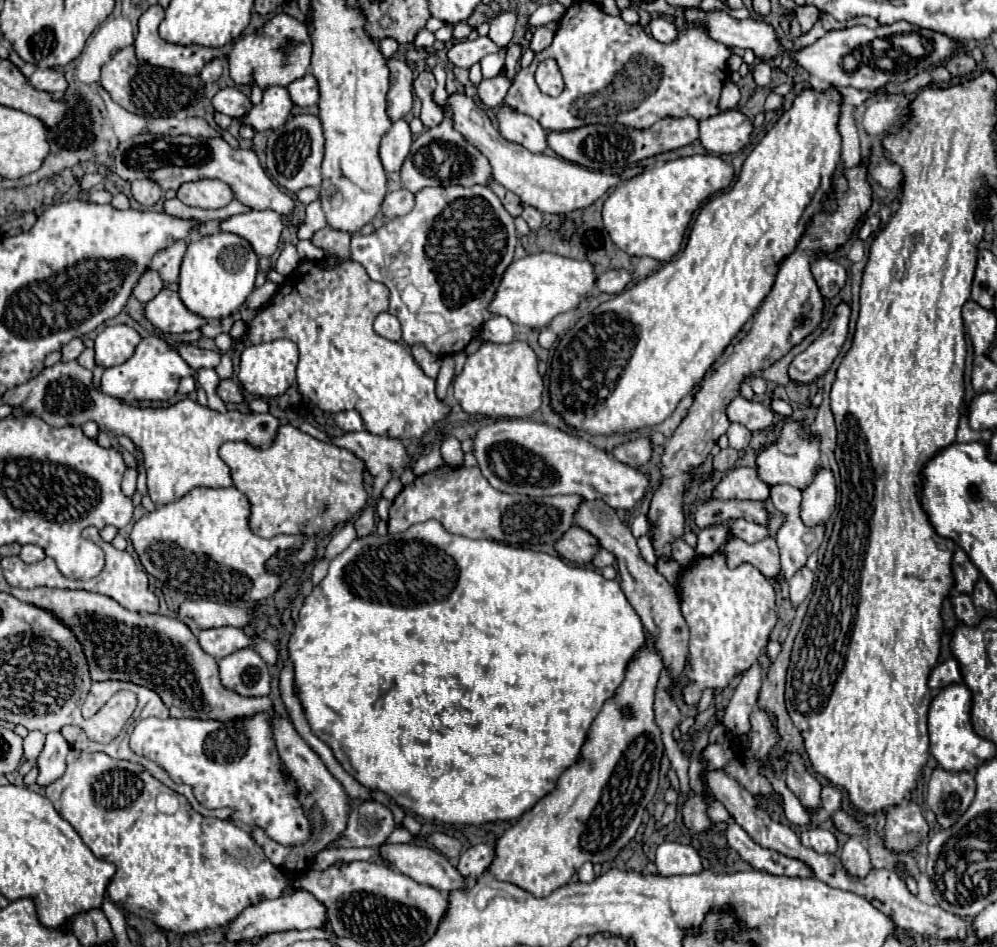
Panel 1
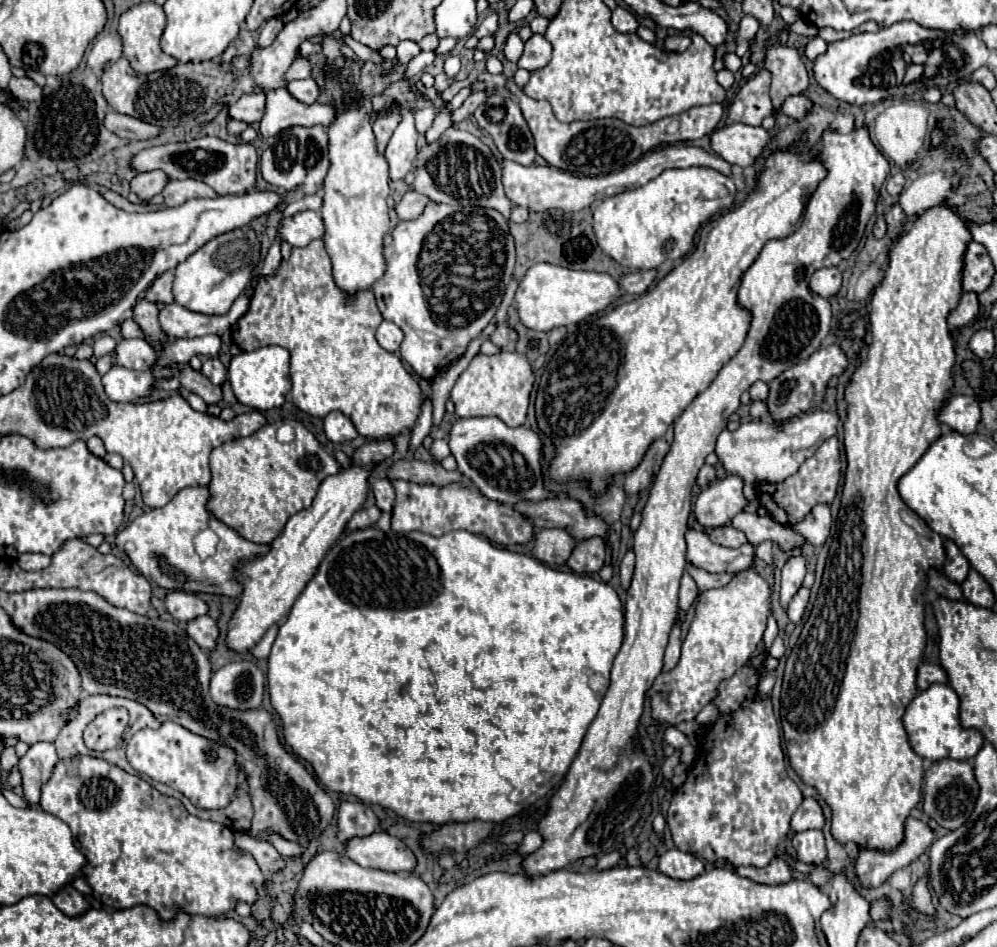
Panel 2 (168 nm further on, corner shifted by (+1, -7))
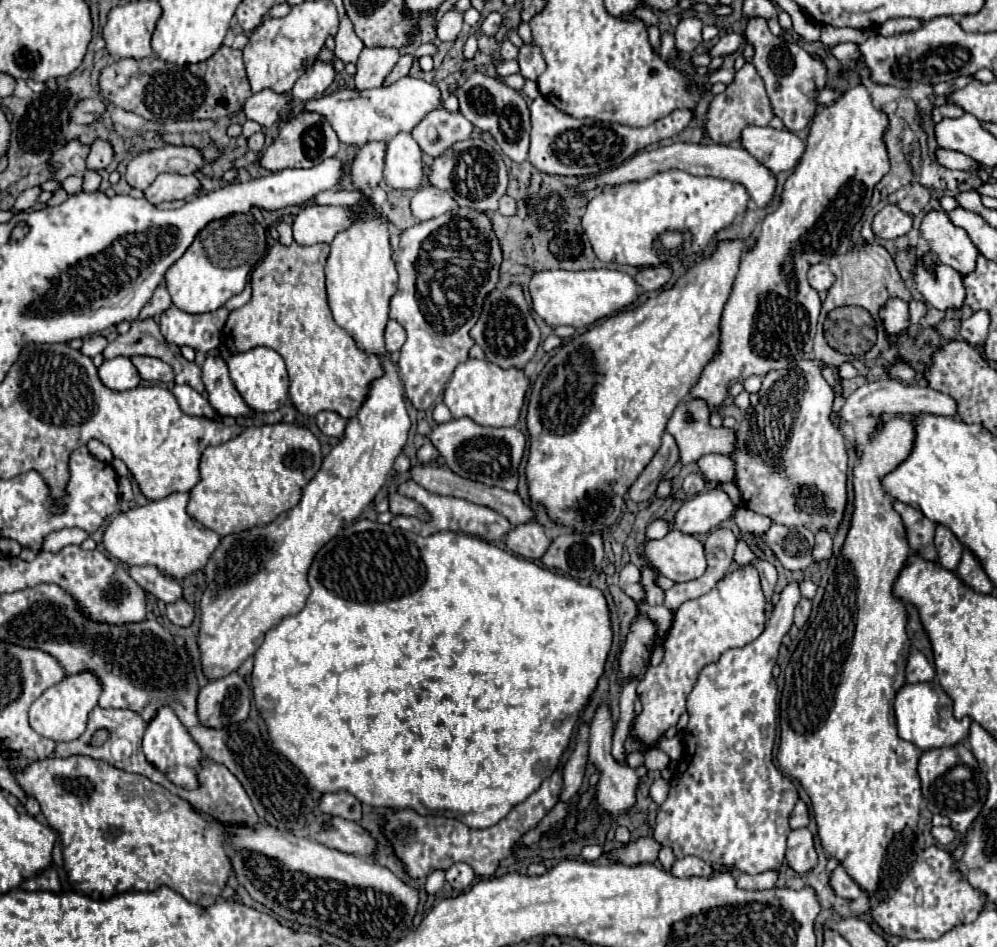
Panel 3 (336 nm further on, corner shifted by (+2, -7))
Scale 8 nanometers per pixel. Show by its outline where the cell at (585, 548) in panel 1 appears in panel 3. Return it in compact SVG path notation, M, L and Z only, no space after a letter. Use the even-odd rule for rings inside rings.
M530 522L524 526L516 526L508 536L506 536L506 544L508 548L532 562L540 562L542 556L546 554L546 550L550 548L552 540L546 536L546 528Z

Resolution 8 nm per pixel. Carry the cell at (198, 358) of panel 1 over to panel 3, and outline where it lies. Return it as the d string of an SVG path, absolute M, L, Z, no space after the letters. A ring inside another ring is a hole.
M220 356L206 358L206 362L202 366L202 380L204 380L206 392L208 392L208 400L220 416L238 418L238 416L252 412L240 398L238 390L234 388L232 380L228 376L228 368L224 366L224 360Z

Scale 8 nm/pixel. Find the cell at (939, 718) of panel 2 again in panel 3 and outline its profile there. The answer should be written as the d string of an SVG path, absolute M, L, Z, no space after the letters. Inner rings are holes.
M936 680L904 684L902 690L898 690L898 694L896 694L894 710L896 710L896 724L898 724L900 738L912 742L922 752L934 750L934 748L944 748L944 746L956 746L956 744L964 742L970 734L972 720L970 718L962 718L962 720L954 718L952 698L942 690L942 686Z

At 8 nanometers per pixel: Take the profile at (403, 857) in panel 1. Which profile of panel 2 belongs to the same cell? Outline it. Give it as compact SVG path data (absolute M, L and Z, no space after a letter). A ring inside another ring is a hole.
M381 830L365 838L349 838L345 856L361 866L387 872L411 872L415 866L413 852L399 838Z

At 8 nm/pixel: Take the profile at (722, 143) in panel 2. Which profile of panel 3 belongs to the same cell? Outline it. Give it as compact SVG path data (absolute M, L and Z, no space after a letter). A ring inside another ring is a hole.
M746 126L738 142L772 174L794 170L804 154L804 144L796 134L790 130L774 130L770 126Z

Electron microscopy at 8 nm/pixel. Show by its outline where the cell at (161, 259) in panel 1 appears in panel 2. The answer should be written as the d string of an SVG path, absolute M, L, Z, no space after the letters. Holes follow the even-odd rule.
M165 272L161 274L153 286L147 290L147 300L155 302L155 304L171 304L173 302L173 292L171 292L171 284L173 284L173 272Z

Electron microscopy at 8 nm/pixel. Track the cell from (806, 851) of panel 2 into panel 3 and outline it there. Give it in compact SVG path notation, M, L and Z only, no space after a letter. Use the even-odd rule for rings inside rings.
M808 828L792 830L788 836L788 850L786 860L790 868L798 874L806 874L818 864L818 854L814 848L814 836Z

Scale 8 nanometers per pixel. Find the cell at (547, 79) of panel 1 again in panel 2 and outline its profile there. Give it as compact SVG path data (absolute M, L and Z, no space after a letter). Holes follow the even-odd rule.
M527 96L519 98L519 106L535 138L537 154L545 158L549 166L555 166L559 170L565 170L577 176L599 176L599 174L621 170L623 166L635 162L637 158L641 158L645 152L649 152L651 148L659 144L699 140L705 134L711 134L723 116L721 104L707 104L707 106L689 108L683 114L679 114L679 118L667 116L667 118L661 118L659 122L637 128L617 118L599 118L599 120L563 124L555 118L549 102L533 100Z

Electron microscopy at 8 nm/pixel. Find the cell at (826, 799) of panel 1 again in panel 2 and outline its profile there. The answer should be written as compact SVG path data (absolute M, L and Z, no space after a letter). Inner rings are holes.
M805 798L791 818L793 832L803 832L803 830L811 830L811 828L821 830L823 824L825 824L825 818L823 818L821 806L817 804L815 798Z

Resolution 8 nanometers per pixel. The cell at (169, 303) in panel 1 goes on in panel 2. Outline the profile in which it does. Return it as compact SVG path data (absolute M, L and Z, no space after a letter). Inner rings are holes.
M241 294L237 302L233 302L231 310L223 316L207 316L191 312L179 304L167 304L159 312L159 324L167 336L173 338L197 338L207 334L223 336L249 308L249 298Z

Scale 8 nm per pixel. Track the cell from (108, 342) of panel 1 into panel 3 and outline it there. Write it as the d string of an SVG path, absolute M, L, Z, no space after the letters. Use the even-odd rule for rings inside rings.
M132 356L130 358L136 366L136 370L140 372L142 380L148 380L148 382L174 382L174 374L172 374L172 368L158 360L158 358L152 358L152 356Z

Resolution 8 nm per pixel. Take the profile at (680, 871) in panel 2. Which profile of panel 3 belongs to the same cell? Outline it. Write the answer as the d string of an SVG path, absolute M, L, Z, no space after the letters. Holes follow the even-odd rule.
M684 856L676 860L670 868L670 874L676 878L688 878L688 876L710 876L714 870L708 862L696 858L696 856Z

